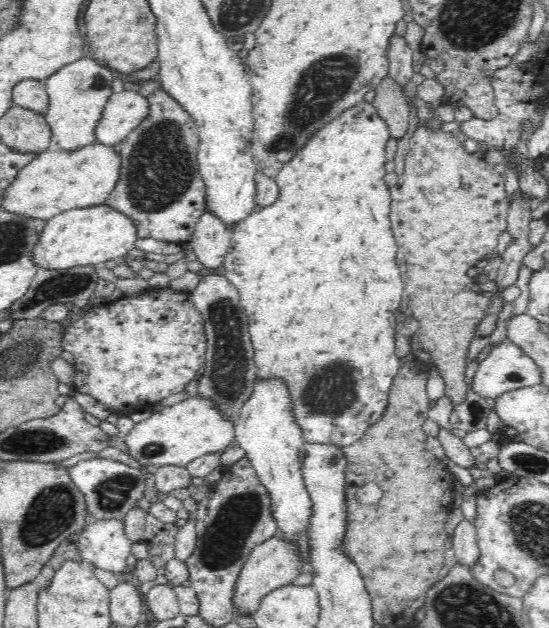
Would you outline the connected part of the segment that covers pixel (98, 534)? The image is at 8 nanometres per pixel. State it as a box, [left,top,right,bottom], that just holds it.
[76,520,134,574]

